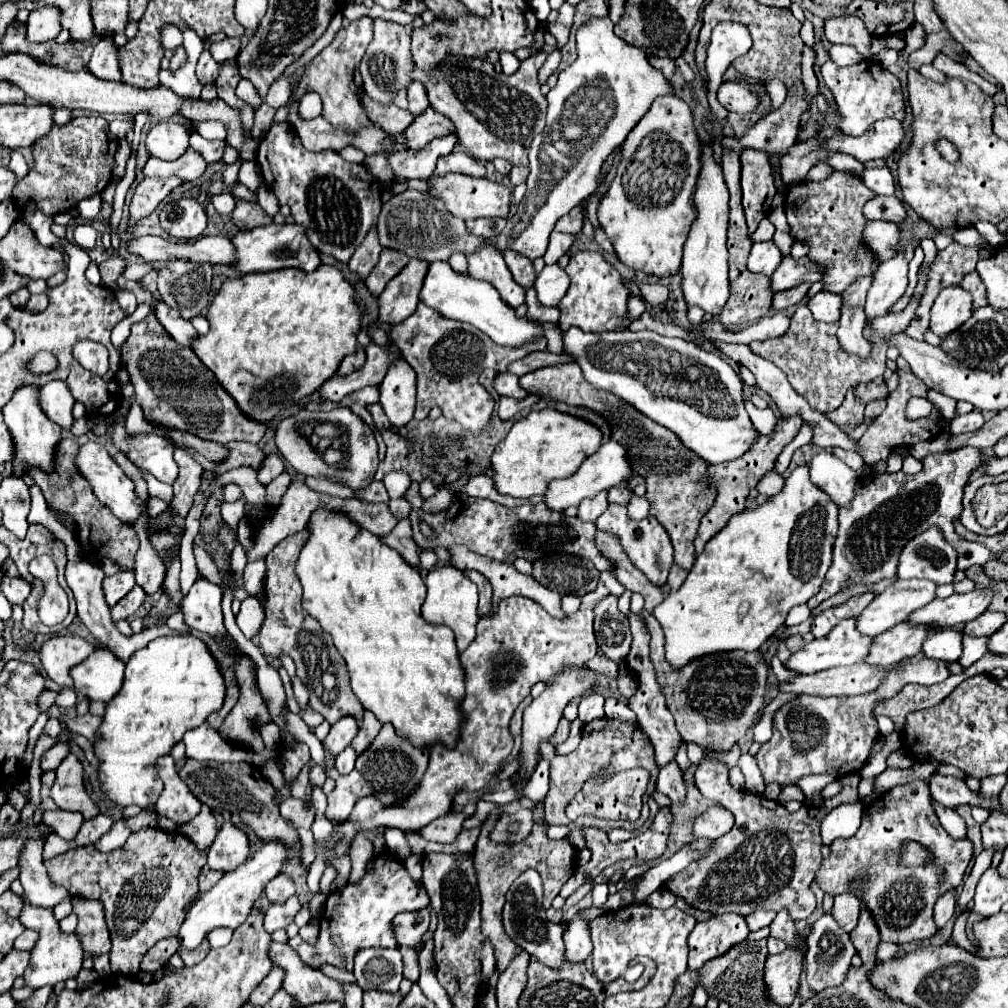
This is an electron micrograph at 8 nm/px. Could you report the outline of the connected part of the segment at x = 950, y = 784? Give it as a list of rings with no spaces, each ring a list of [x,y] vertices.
[[[934,773],[930,779],[926,779],[930,794],[933,799],[949,808],[956,808],[960,805],[971,807],[982,807],[989,811],[994,811],[998,807],[998,797],[978,797],[968,789],[965,781],[954,779],[954,777],[944,777]]]

